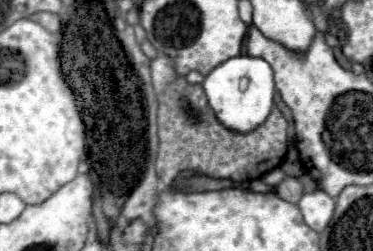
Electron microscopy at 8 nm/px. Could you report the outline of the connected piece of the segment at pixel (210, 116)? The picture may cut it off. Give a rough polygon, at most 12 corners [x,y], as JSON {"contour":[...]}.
{"contour":[[150,61],[156,173],[246,181],[278,167],[288,123],[254,133],[218,123],[200,85]]}

